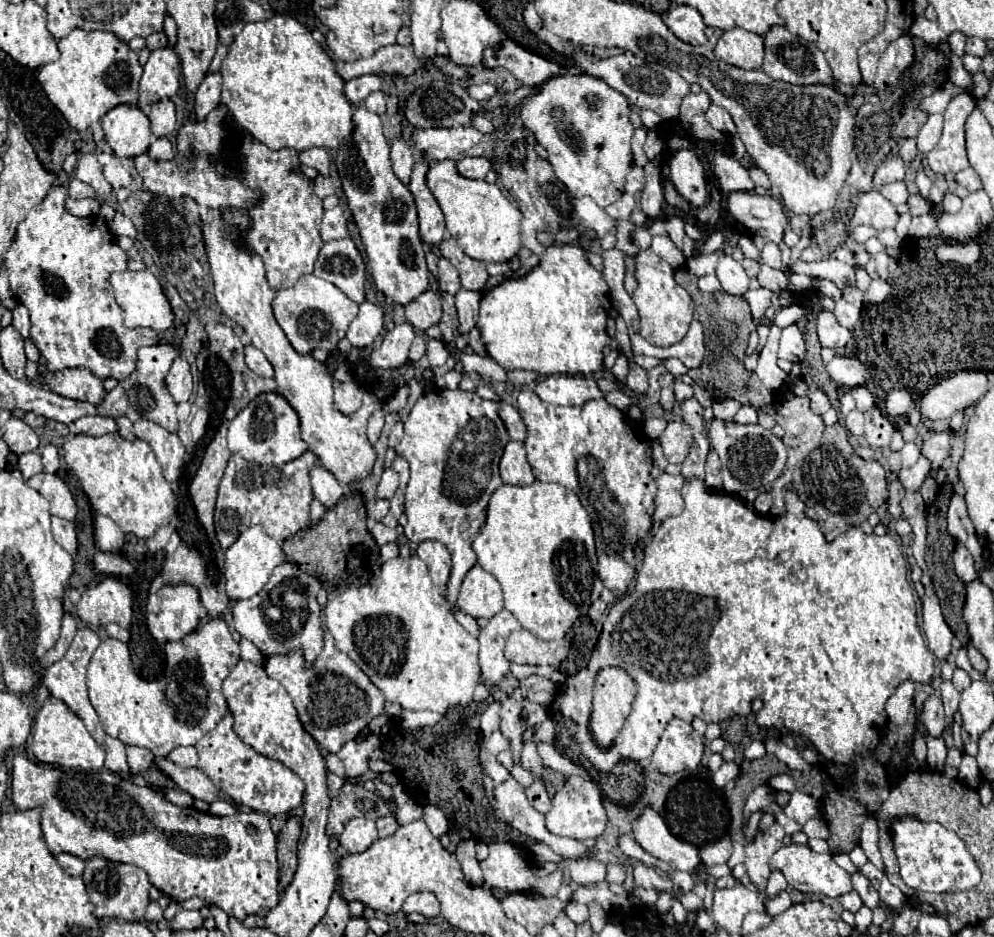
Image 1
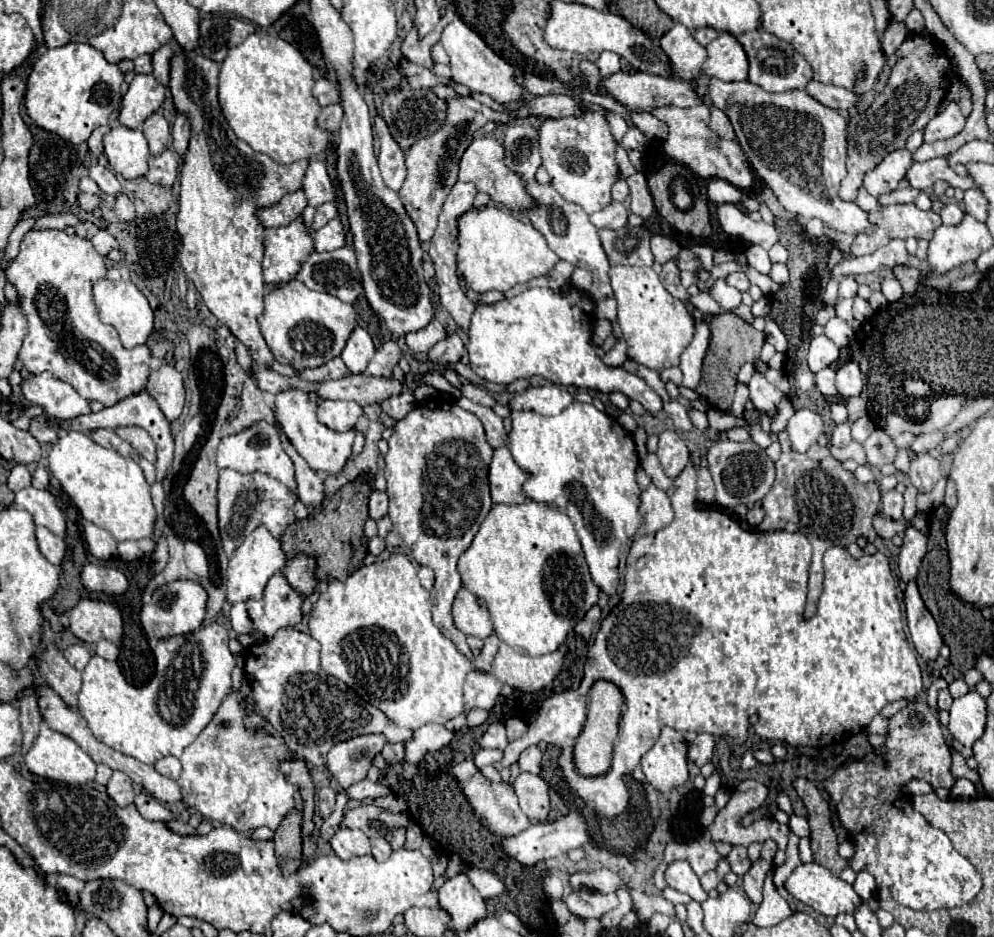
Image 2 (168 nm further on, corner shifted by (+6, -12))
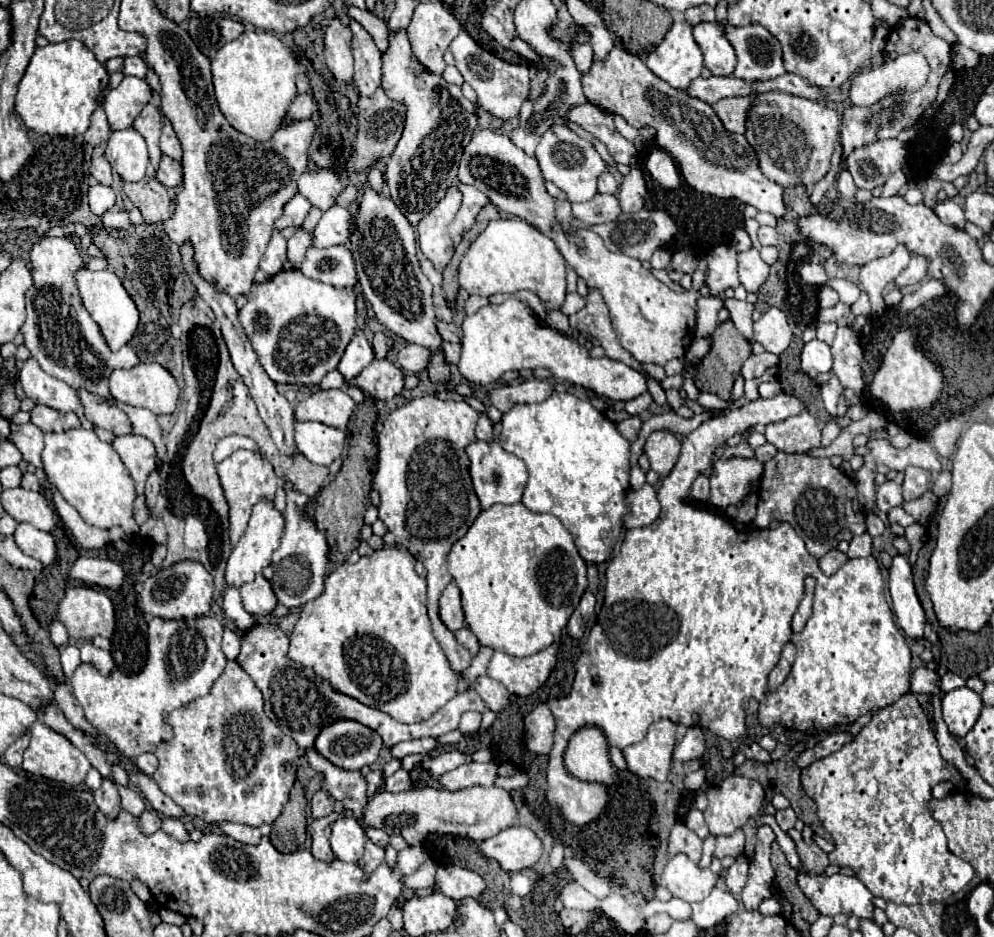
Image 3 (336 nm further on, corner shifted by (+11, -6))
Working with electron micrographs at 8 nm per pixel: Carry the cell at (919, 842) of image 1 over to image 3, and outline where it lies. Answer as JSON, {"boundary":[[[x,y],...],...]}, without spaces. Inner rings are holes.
{"boundary":[[[911,692],[901,696],[897,704],[893,702],[891,706],[873,712],[871,722],[853,736],[849,744],[801,770],[801,786],[815,802],[823,828],[835,840],[835,850],[829,854],[829,862],[851,868],[873,896],[895,904],[947,900],[963,890],[975,874],[971,864],[949,852],[945,832],[931,816],[931,788],[945,780],[951,780],[955,786],[961,786],[963,782],[957,768],[941,758],[929,718]]]}

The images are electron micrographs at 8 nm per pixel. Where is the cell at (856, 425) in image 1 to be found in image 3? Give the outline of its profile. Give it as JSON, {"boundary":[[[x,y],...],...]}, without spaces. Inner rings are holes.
{"boundary":[[[831,420],[829,424],[825,424],[825,428],[821,430],[821,434],[823,434],[823,438],[821,438],[821,446],[823,446],[823,448],[825,448],[825,446],[829,446],[829,444],[835,440],[835,436],[839,434],[839,430],[841,430],[841,428],[839,428],[839,424],[837,424],[837,422],[833,422],[833,420]]]}

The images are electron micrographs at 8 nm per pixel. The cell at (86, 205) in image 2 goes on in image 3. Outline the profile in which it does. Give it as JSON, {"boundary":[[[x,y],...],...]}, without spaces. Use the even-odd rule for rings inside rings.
{"boundary":[[[97,184],[97,186],[91,186],[89,188],[89,206],[91,206],[91,212],[97,214],[97,216],[103,216],[107,210],[113,208],[115,204],[115,190],[111,186],[103,186],[103,184]]]}

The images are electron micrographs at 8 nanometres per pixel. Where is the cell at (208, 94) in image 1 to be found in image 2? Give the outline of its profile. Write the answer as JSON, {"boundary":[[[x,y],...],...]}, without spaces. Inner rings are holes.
{"boundary":[[[178,114],[174,120],[174,126],[172,126],[172,138],[174,138],[174,150],[180,156],[184,156],[184,152],[188,150],[190,130],[192,130],[192,122],[184,114]]]}

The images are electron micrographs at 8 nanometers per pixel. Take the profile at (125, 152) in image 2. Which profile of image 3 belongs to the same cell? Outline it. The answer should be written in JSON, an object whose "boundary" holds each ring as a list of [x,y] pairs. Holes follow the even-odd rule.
{"boundary":[[[133,128],[111,132],[105,158],[109,160],[113,172],[117,172],[125,182],[139,182],[147,176],[147,146],[143,136]]]}

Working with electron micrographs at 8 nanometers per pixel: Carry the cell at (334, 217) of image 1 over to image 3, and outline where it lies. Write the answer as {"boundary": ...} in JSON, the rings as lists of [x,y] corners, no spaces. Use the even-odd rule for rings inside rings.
{"boundary":[[[331,206],[329,210],[323,212],[319,224],[315,226],[313,246],[327,248],[327,246],[345,244],[351,236],[351,230],[353,230],[351,212],[345,206]]]}

